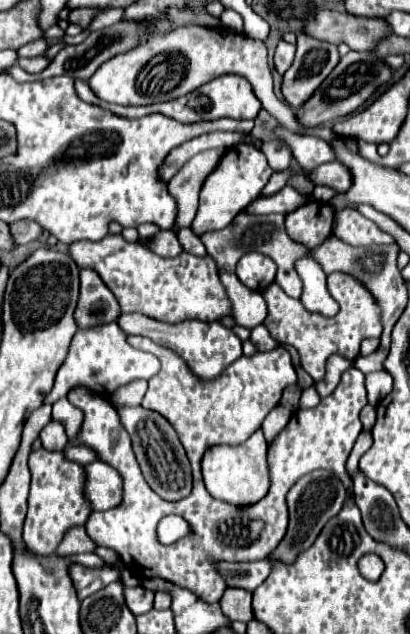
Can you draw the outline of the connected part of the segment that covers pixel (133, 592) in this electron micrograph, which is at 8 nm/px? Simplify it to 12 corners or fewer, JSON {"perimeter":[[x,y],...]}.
{"perimeter":[[126,587],[124,599],[134,615],[152,609],[154,591]]}

